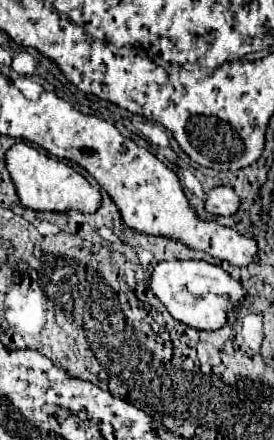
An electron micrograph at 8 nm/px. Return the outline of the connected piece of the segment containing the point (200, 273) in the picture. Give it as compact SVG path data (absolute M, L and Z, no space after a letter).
M163 260L155 264L149 278L149 288L175 320L199 330L221 328L227 320L227 312L241 304L245 296L245 288L237 280L233 280L219 266L201 260Z

